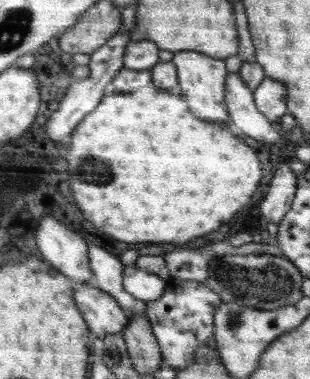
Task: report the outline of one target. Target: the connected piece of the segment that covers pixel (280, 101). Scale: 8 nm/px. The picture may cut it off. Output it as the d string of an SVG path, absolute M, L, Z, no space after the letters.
M265 77L254 91L255 105L270 121L278 120L287 113L287 94L286 84Z

